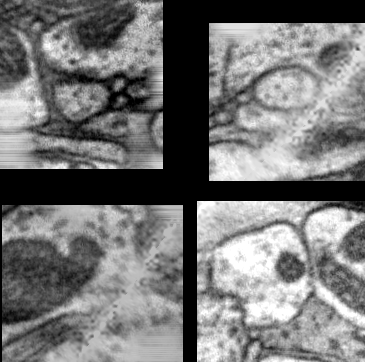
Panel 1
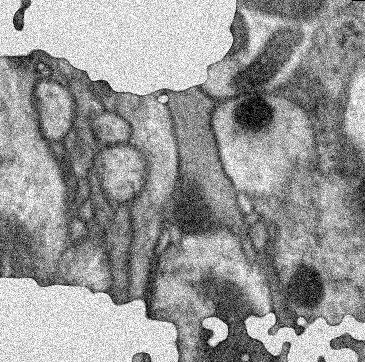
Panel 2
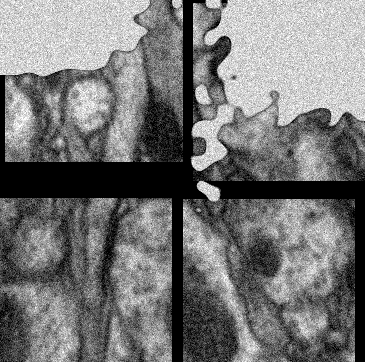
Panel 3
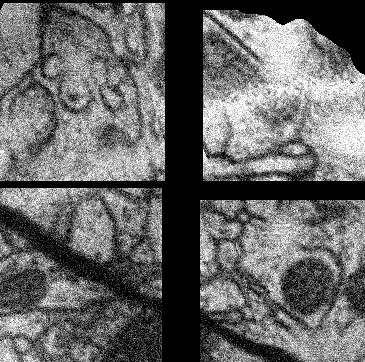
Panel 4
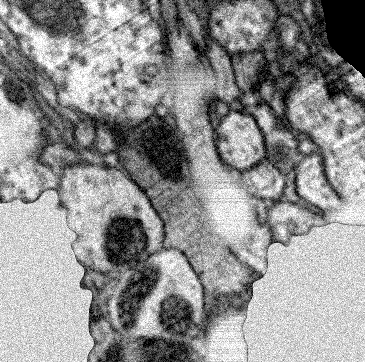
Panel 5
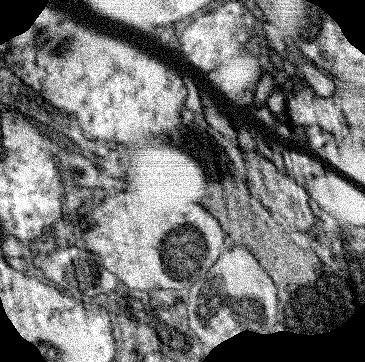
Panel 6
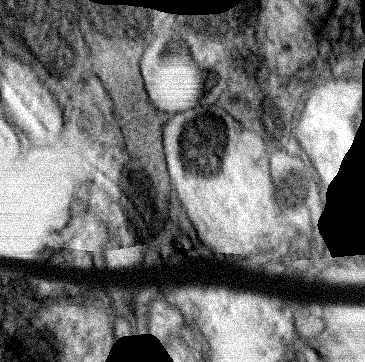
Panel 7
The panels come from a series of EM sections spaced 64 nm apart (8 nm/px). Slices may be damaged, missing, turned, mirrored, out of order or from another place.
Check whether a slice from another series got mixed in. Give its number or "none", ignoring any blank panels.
4

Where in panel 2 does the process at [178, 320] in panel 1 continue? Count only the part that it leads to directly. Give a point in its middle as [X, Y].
[338, 267]

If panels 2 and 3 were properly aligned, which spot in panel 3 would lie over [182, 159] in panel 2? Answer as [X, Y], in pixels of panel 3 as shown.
[154, 89]

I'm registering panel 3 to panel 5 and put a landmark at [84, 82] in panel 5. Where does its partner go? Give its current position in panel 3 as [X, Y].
[197, 250]

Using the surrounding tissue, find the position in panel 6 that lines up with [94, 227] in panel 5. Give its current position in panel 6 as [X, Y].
[149, 253]

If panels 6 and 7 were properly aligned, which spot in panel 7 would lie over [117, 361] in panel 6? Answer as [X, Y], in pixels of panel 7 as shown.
[312, 80]

